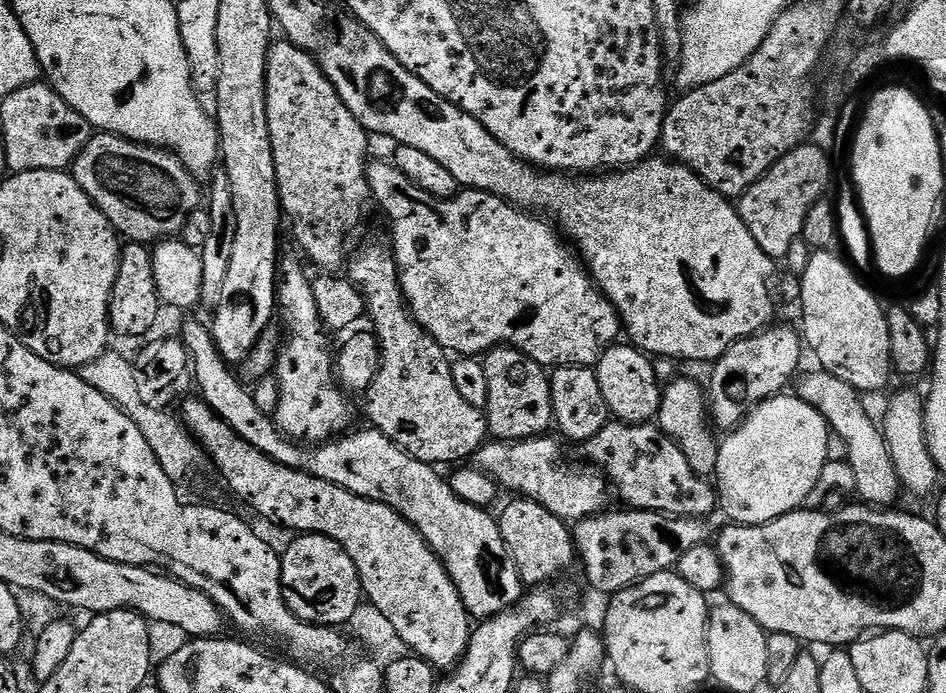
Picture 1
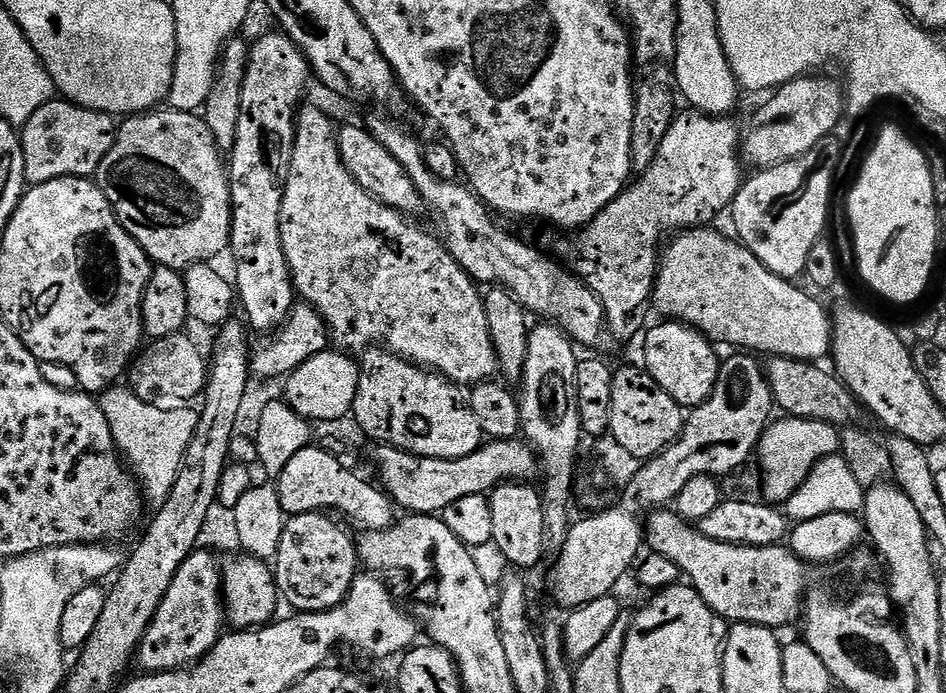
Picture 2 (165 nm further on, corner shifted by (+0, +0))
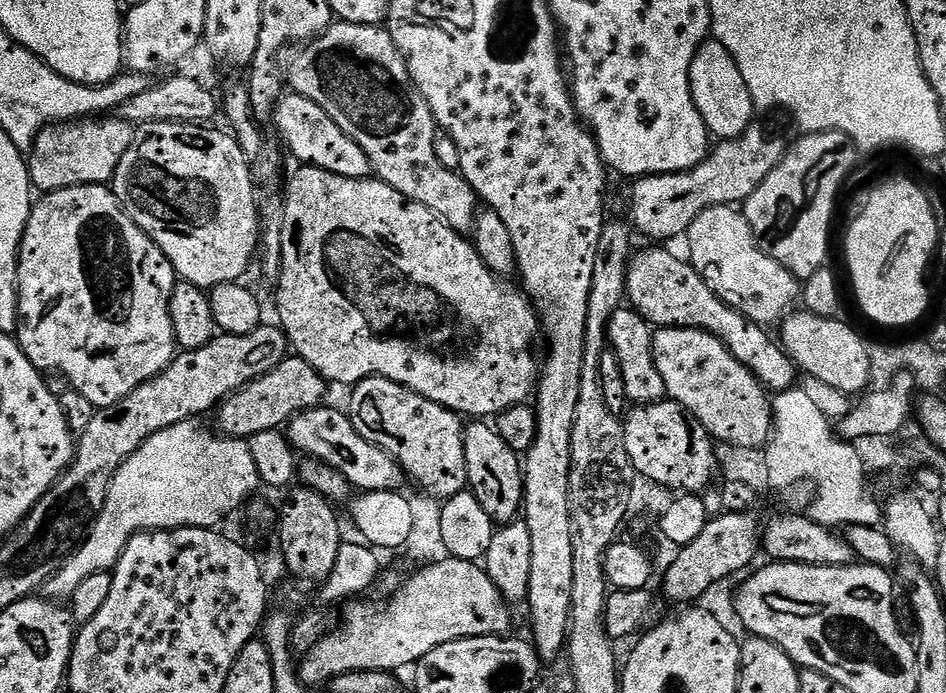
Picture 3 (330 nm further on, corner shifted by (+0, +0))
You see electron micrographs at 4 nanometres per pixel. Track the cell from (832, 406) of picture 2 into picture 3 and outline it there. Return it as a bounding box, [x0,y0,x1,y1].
[626,246,798,394]

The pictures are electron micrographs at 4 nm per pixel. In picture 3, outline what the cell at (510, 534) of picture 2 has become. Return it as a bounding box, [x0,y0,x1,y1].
[464,422,524,526]

